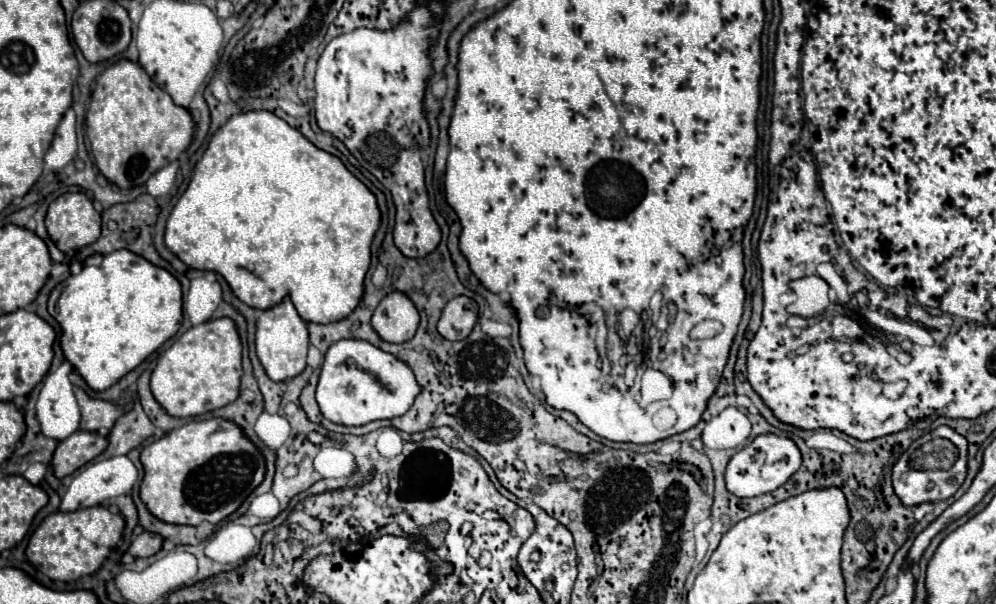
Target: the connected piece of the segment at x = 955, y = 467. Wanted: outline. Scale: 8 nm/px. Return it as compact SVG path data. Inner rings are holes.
M940 426L914 440L892 468L892 486L900 502L912 508L924 502L948 500L966 478L966 452L968 442L964 436L952 432L948 426Z

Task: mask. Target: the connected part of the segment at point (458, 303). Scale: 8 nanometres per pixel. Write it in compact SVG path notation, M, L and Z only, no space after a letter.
M458 296L458 298L452 298L444 310L442 310L442 316L438 320L438 334L446 340L464 340L474 324L476 324L476 308L474 308L474 300L466 298L466 296Z

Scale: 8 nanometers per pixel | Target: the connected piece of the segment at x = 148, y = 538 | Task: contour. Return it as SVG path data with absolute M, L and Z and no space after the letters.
M142 532L136 536L128 548L128 554L134 558L148 558L154 556L162 548L162 538L154 532Z

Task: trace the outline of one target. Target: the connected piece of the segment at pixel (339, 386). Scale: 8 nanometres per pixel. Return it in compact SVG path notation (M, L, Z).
M364 340L334 342L324 356L316 386L316 402L322 416L344 426L364 426L374 420L402 416L418 394L420 386L416 384L412 370L392 354L386 354Z

